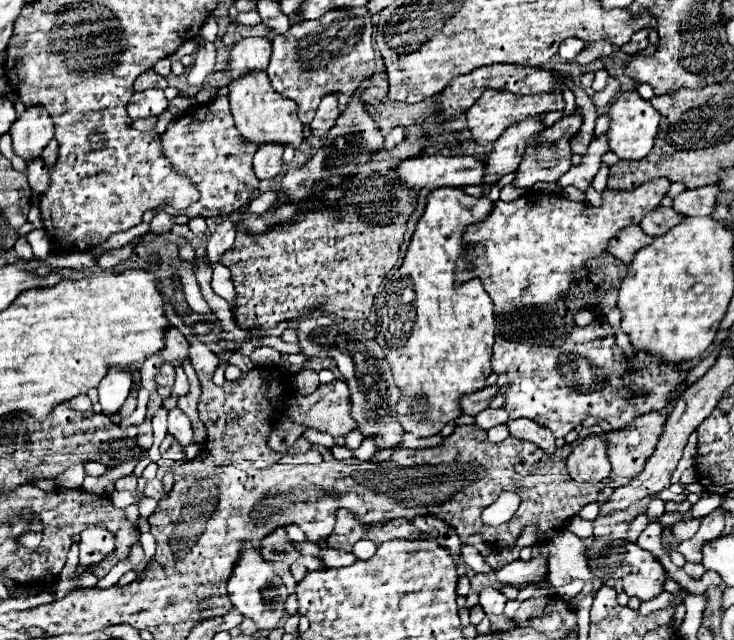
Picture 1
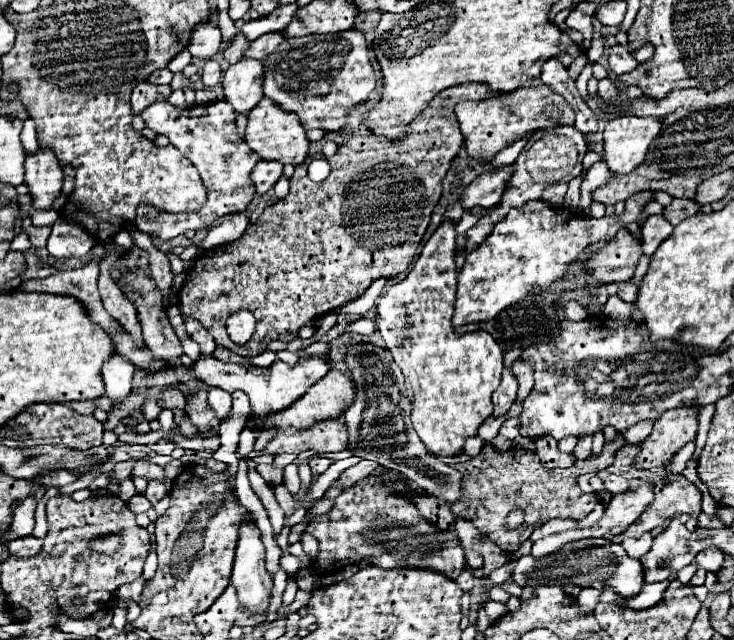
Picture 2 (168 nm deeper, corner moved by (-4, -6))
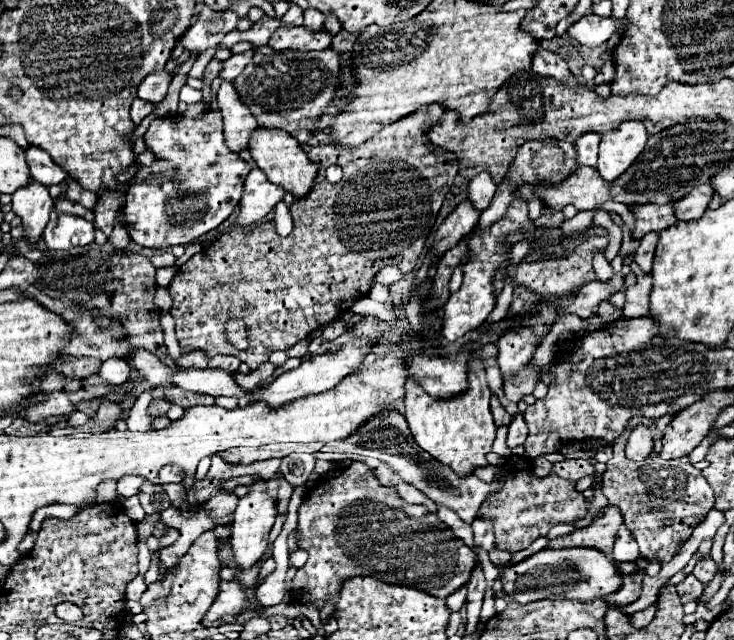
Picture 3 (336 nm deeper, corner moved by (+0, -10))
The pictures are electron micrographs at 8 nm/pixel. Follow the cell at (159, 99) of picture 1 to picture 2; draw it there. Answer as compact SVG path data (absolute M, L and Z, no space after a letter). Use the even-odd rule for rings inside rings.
M215 101L211 105L197 105L189 109L177 109L171 103L153 103L141 117L149 129L159 135L167 135L169 141L197 167L203 185L207 187L207 203L201 211L173 215L165 211L155 211L153 207L139 207L135 227L147 235L157 235L167 241L189 229L199 231L211 227L217 219L233 213L245 213L251 199L255 197L255 187L251 181L253 167L261 161L261 157L249 149L249 145L237 135L235 127L235 111L229 107L229 101Z

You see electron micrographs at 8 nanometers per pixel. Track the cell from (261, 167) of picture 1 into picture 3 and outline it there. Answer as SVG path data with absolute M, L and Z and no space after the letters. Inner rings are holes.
M253 169L245 179L237 223L249 227L261 221L281 201L281 193L285 193L283 187L271 183L261 169Z

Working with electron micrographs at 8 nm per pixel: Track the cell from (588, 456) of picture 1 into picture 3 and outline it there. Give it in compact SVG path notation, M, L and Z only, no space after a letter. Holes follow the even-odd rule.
M619 437L613 443L613 457L607 461L601 491L609 499L611 505L621 509L623 515L661 509L681 499L689 503L703 503L703 511L711 511L715 505L713 489L709 487L701 471L689 465L689 457L661 459L659 453L655 451L649 459L631 461L625 457L625 437Z

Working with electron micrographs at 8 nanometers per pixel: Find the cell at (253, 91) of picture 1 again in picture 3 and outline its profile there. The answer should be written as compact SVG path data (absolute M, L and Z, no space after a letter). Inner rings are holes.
M255 129L251 135L251 141L249 141L249 151L251 151L251 157L255 159L257 167L267 175L267 179L271 183L281 185L295 199L303 199L305 195L309 195L319 167L309 161L307 153L299 147L297 139L293 139L289 133L273 131L273 129Z

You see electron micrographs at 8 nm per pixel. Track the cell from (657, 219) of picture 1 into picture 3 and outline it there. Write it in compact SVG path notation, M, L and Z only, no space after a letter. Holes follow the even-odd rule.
M647 233L643 239L641 239L641 245L637 247L633 259L635 263L645 271L645 273L651 273L651 263L653 263L653 253L655 253L655 245L659 241L659 235L657 233Z

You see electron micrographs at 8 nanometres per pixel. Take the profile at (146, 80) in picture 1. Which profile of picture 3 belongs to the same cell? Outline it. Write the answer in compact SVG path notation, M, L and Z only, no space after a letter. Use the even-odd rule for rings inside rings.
M135 99L133 105L131 105L131 119L133 119L133 123L139 125L151 111L153 111L153 105L151 103L147 103L143 99Z

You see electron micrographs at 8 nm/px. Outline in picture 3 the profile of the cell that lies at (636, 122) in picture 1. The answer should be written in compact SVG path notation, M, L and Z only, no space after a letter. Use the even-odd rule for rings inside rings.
M625 121L617 129L607 131L599 143L597 171L605 181L617 179L643 151L649 133L639 121Z

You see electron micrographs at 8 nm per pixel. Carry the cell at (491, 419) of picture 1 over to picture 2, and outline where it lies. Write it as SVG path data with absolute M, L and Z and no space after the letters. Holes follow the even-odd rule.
M517 417L507 419L507 421L501 425L499 435L503 435L505 439L515 439L515 437L519 435L519 419L517 419Z

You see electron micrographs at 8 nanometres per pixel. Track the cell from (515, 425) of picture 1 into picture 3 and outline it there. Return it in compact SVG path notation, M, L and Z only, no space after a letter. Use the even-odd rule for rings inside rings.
M565 459L561 463L555 463L553 471L569 481L579 481L583 477L595 477L595 467L589 461L581 461L581 459Z

